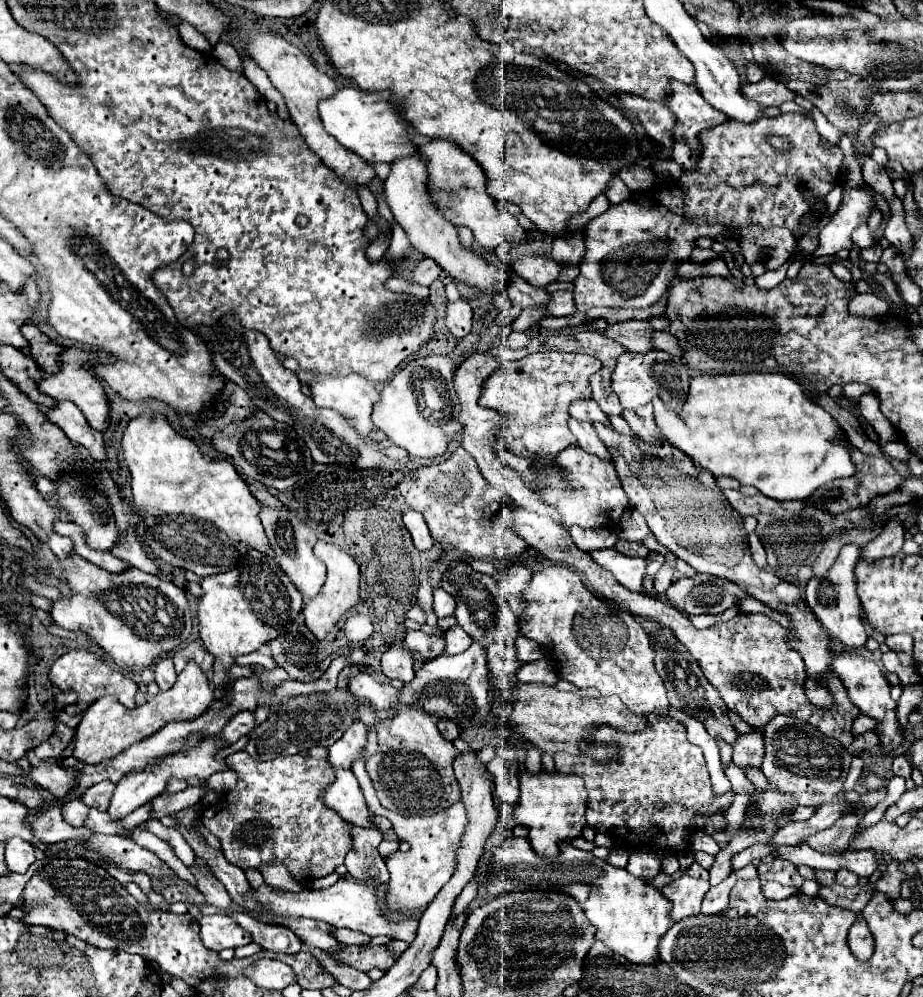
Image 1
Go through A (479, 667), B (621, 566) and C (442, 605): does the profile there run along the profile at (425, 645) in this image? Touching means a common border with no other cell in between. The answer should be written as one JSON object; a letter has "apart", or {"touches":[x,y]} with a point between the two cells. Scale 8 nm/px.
{"A":{"touches":[431,658]},"B":"apart","C":"apart"}

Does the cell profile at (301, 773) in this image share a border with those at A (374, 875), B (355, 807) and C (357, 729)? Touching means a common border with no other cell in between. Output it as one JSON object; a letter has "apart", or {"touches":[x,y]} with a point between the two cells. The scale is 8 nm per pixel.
{"A":{"touches":[352,842]},"B":{"touches":[323,802]},"C":{"touches":[327,756]}}

